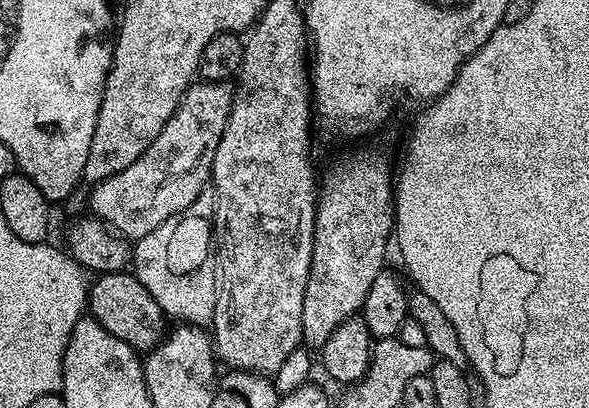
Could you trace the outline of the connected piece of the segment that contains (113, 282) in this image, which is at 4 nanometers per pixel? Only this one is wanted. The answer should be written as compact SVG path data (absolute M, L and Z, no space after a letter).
M128 270L105 272L93 280L96 281L93 284L91 281L86 292L86 308L91 319L97 320L103 328L110 330L110 334L122 338L122 342L126 342L137 352L151 352L165 335L166 313L160 309L150 290L146 290L146 286L142 286L142 282L138 282L135 274Z

